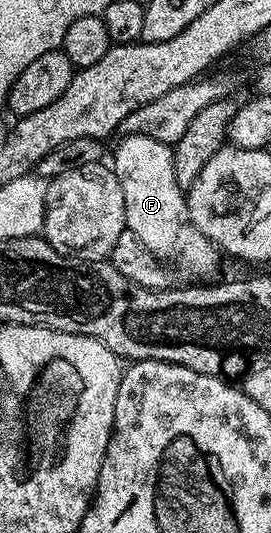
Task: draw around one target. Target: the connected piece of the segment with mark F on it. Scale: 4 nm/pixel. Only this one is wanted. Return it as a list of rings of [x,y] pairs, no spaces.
[[[126,135],[120,141],[122,143],[114,151],[112,148],[111,166],[123,189],[123,201],[126,202],[126,228],[133,231],[135,237],[139,237],[139,241],[143,241],[143,245],[147,245],[147,249],[151,249],[151,253],[155,253],[155,257],[162,263],[172,265],[178,272],[181,270],[189,278],[186,280],[212,280],[214,278],[212,275],[221,267],[223,255],[212,241],[203,237],[199,229],[195,229],[195,225],[189,219],[189,200],[179,181],[175,181],[172,146],[163,141],[155,141],[155,137],[146,135]]]

